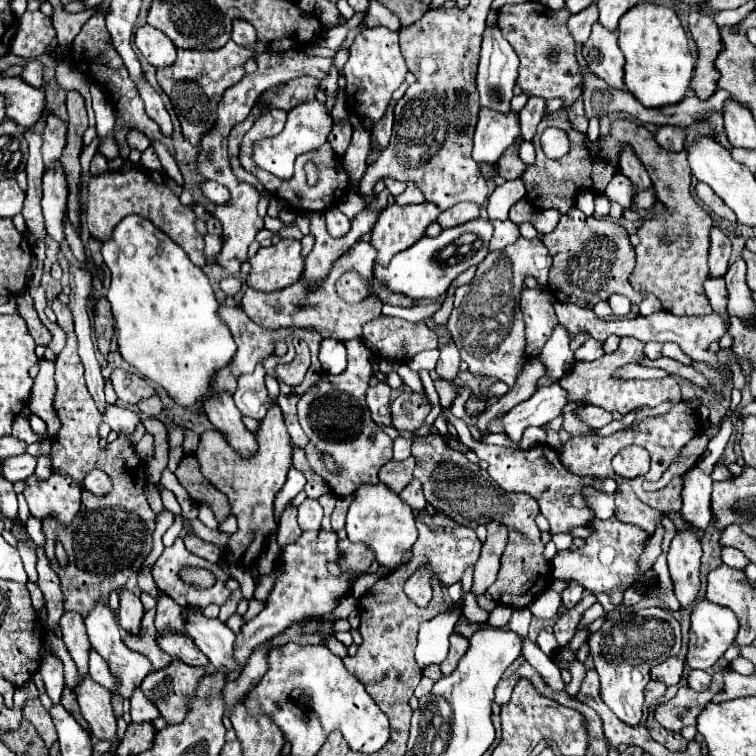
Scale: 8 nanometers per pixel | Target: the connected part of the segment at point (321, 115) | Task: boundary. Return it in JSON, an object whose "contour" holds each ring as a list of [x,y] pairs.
{"contour":[[[320,102],[300,104],[300,106],[296,106],[288,112],[286,126],[278,136],[264,138],[264,142],[256,142],[254,162],[258,166],[262,166],[264,170],[272,172],[274,176],[278,176],[280,180],[290,180],[292,174],[294,174],[296,156],[320,148],[326,142],[328,134],[330,134],[330,126],[332,126],[332,116],[328,114],[328,108],[324,104],[320,104]]]}

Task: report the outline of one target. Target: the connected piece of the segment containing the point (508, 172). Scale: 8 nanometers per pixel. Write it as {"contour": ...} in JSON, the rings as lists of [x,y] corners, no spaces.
{"contour":[[[510,146],[506,150],[506,154],[500,158],[500,176],[506,178],[506,180],[514,180],[514,178],[520,178],[522,170],[525,170],[526,165],[520,156],[518,156],[518,146]]]}

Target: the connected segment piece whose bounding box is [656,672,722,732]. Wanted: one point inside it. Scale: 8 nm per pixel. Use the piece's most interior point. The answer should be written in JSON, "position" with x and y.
{"position":[683,710]}

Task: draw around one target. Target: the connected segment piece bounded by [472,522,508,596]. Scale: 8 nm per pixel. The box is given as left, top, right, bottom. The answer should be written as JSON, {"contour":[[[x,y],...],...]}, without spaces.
{"contour":[[[492,522],[492,526],[486,528],[488,528],[488,540],[482,546],[482,554],[478,558],[478,572],[474,576],[474,586],[472,586],[472,594],[476,596],[484,594],[486,588],[494,584],[500,568],[500,556],[508,540],[508,530],[504,530],[504,526],[496,526],[496,522]]]}

